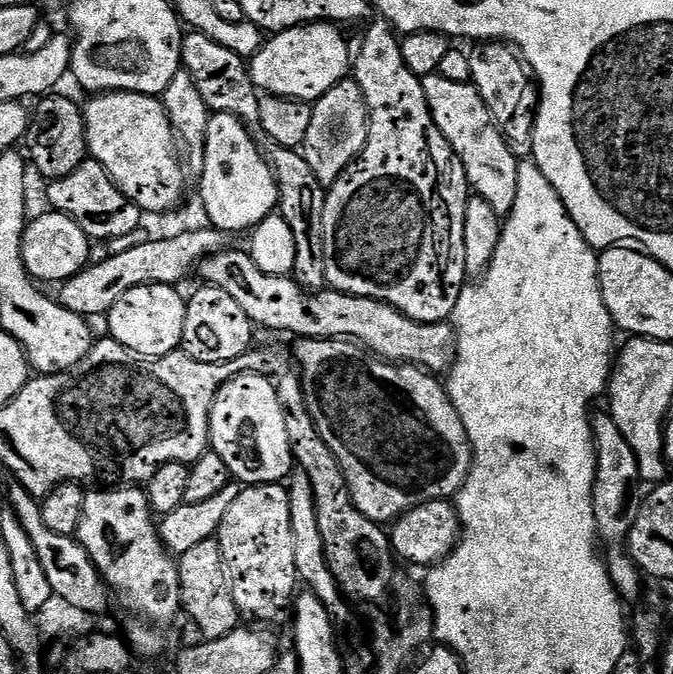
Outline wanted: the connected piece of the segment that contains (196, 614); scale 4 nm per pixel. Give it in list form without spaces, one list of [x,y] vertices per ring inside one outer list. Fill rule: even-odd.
[[[213,538],[186,550],[178,558],[180,578],[180,602],[183,615],[196,623],[204,640],[222,638],[241,623],[242,613],[232,597],[232,585],[228,583],[228,569],[224,566],[219,539]]]

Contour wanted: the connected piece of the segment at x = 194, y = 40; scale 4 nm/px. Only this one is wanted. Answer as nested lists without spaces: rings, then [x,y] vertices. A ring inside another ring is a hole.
[[[189,31],[182,42],[180,62],[183,71],[188,72],[190,78],[194,78],[194,86],[198,86],[198,94],[202,94],[202,102],[206,102],[209,113],[221,112],[222,114],[234,114],[238,117],[242,126],[246,126],[246,130],[258,146],[258,150],[264,155],[265,162],[272,167],[272,173],[276,175],[276,181],[280,187],[278,215],[288,223],[290,230],[294,230],[295,279],[301,281],[305,289],[323,289],[328,283],[326,278],[326,246],[324,245],[324,227],[322,226],[322,218],[326,214],[326,198],[328,197],[326,185],[314,174],[314,170],[310,170],[310,162],[306,162],[303,151],[287,148],[274,142],[274,138],[270,138],[270,134],[266,134],[266,130],[262,130],[261,93],[252,80],[252,74],[245,57],[234,54],[234,50],[226,50],[226,46],[218,46],[218,42],[206,38],[206,34]]]

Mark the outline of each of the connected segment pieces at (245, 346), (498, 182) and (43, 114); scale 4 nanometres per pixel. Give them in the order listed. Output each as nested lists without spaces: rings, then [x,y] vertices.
[[[200,286],[191,297],[187,297],[186,322],[182,330],[182,350],[190,358],[198,362],[211,364],[229,364],[232,360],[245,355],[253,347],[252,319],[226,294],[226,290],[218,290],[211,286]]]
[[[439,74],[425,76],[423,81],[430,114],[462,162],[469,189],[490,202],[494,214],[507,218],[514,210],[514,198],[518,198],[518,170],[521,161],[508,139],[500,133],[500,127],[492,121],[490,110],[486,102],[482,102],[475,84],[450,82],[450,78],[442,78]]]
[[[60,94],[49,95],[37,103],[40,105],[36,110],[34,108],[26,135],[29,152],[27,155],[30,157],[31,167],[35,171],[37,168],[48,182],[66,178],[66,174],[74,174],[74,170],[78,170],[78,166],[82,166],[82,162],[90,156],[81,105],[79,103],[76,105],[68,96],[56,95]]]

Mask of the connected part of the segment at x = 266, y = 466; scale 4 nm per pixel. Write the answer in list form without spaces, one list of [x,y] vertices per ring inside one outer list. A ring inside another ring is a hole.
[[[259,371],[241,372],[232,380],[227,380],[218,390],[212,403],[208,419],[208,439],[211,451],[222,458],[228,467],[228,475],[241,485],[278,484],[287,481],[294,471],[292,446],[286,432],[286,418],[276,393],[276,384],[266,377],[259,376]]]

